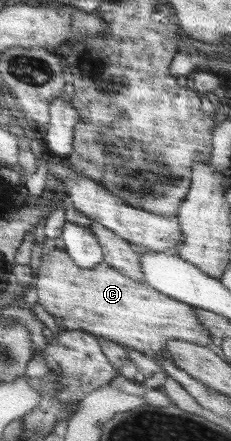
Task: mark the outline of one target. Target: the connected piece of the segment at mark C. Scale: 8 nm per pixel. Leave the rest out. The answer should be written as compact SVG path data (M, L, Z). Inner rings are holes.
M61 249L53 250L41 258L32 286L37 289L37 302L61 323L98 337L107 337L146 354L154 355L156 352L165 350L167 342L173 340L187 341L212 348L211 331L201 325L194 306L171 298L169 295L161 294L161 291L149 286L149 283L135 281L129 275L109 266L105 261L93 268L81 268L73 262L67 252Z

